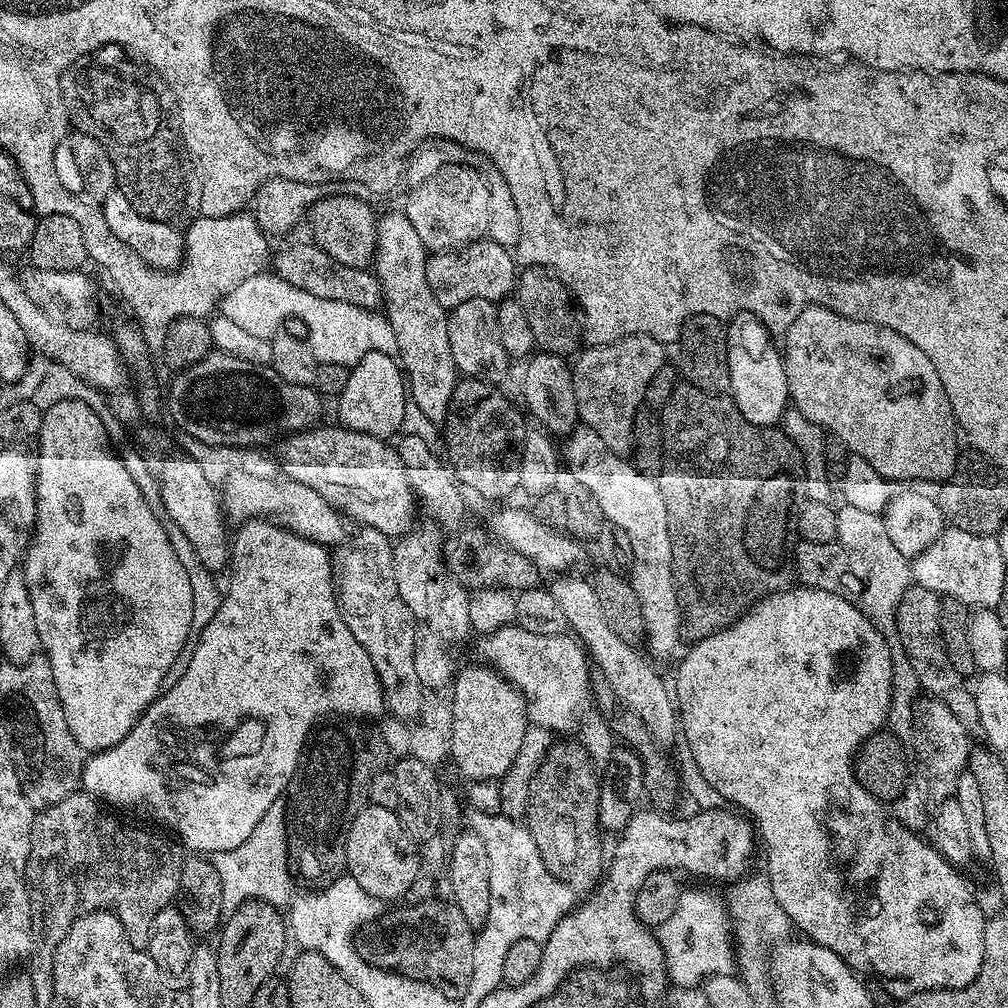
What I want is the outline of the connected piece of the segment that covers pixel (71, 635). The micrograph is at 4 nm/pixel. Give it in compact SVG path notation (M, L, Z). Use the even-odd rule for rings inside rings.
M62 401L54 406L43 409L40 418L40 457L38 458L38 474L36 475L36 527L31 533L32 545L27 545L26 551L22 556L22 571L26 578L26 584L30 590L30 603L34 605L34 618L38 625L38 638L40 639L40 647L43 655L48 657L50 662L50 670L54 670L54 686L58 686L58 698L62 702L62 714L66 714L66 726L70 726L70 734L74 734L74 738L78 742L78 746L84 749L85 753L91 754L101 752L107 748L113 748L118 742L122 742L122 738L126 738L126 734L130 734L130 730L138 722L138 718L142 716L147 708L156 700L164 688L164 679L166 674L170 674L170 666L174 666L174 658L178 658L178 654L182 650L182 646L190 643L190 637L193 635L192 624L196 619L194 614L194 598L196 590L190 586L191 571L178 558L178 554L172 545L172 538L169 529L166 527L165 521L160 520L151 512L150 506L146 504L142 493L138 490L138 486L134 484L130 478L129 472L126 471L119 456L114 451L111 442L107 438L107 431L103 428L103 424L98 414L91 409L90 406L80 401Z

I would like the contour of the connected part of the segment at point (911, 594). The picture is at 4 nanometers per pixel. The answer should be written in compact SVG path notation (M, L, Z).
M913 586L906 590L902 602L896 611L896 630L898 641L904 647L908 655L908 664L916 675L915 683L921 689L925 688L931 699L942 702L947 706L950 714L958 718L958 722L965 724L968 729L975 729L978 725L978 702L974 702L972 688L967 684L965 677L950 666L950 658L946 646L942 642L942 630L940 629L940 601L942 597L934 590L926 590L919 586Z

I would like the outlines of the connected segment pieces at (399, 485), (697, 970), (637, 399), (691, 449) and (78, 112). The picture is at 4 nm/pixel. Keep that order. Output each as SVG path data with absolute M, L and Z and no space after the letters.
M343 426L324 427L294 432L285 439L288 440L282 457L285 475L322 494L322 498L349 521L357 520L357 525L378 530L389 538L409 535L413 531L412 515L416 508L418 512L418 501L412 492L410 478L406 478L406 466L402 466L399 451L379 436L362 434Z
M685 887L681 891L678 907L674 910L673 916L658 926L658 939L664 951L668 979L677 988L700 988L704 981L712 976L731 976L737 971L738 953L734 947L732 925L725 909L725 901L704 888Z
M624 336L613 344L588 346L575 357L571 365L574 398L578 402L580 420L602 438L602 442L617 456L627 457L632 450L634 414L644 404L650 378L665 367L665 345L649 336Z
M687 382L677 383L674 394L670 394L670 402L666 402L664 408L659 409L658 415L660 417L660 425L664 431L664 465L658 477L660 486L660 493L662 494L662 502L666 502L666 522L670 526L670 546L672 547L672 581L676 587L676 597L678 598L678 606L680 607L680 634L685 641L695 642L697 640L705 640L714 634L718 634L724 628L730 627L734 621L740 619L741 616L747 614L748 611L759 600L764 600L768 596L773 596L776 592L784 592L786 589L793 587L794 584L794 568L790 563L790 544L788 548L788 528L790 532L790 525L794 520L794 509L797 507L798 499L796 495L801 495L804 487L804 459L798 450L798 446L785 434L779 427L773 426L767 428L766 426L758 426L754 422L746 422L746 418L742 418L742 410L738 410L738 406L727 395L721 394L715 396L706 390L698 390L698 386Z
M77 62L70 65L60 79L60 95L71 127L102 142L106 154L110 154L110 162L114 162L117 189L130 198L130 206L138 214L177 226L196 219L202 196L200 174L180 139L176 94L167 86L143 88L124 76L115 76L104 68L87 68L85 64Z

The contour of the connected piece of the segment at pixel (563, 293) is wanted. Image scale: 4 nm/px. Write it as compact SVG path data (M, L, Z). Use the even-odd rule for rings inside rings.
M528 266L525 269L525 272L523 269L519 273L514 296L519 300L522 310L526 310L526 318L530 321L530 331L534 333L537 349L565 358L579 353L582 348L582 320L568 288L547 268Z

